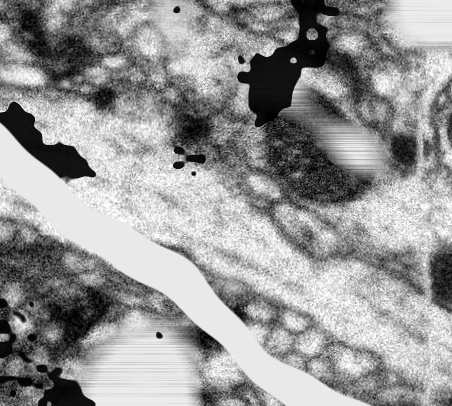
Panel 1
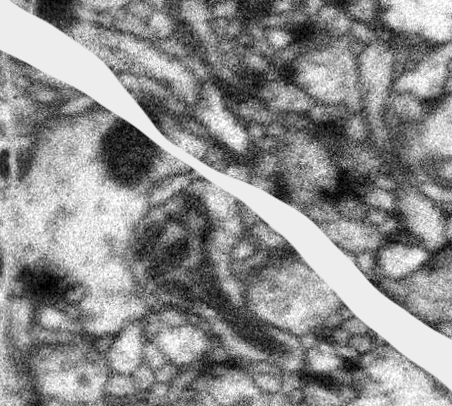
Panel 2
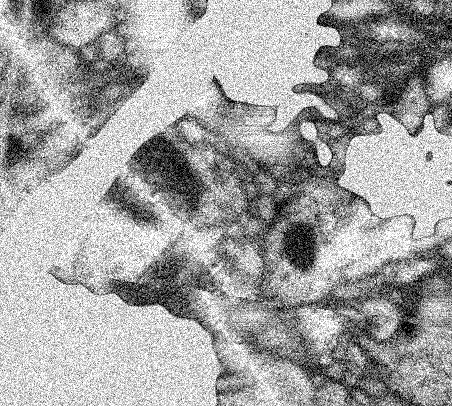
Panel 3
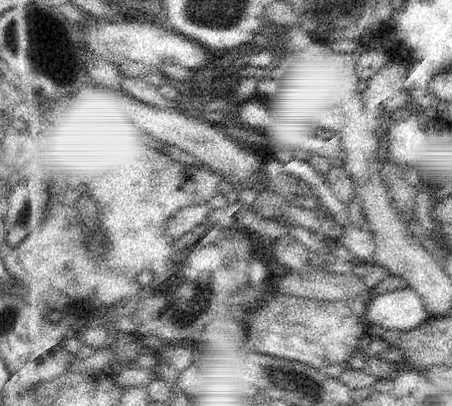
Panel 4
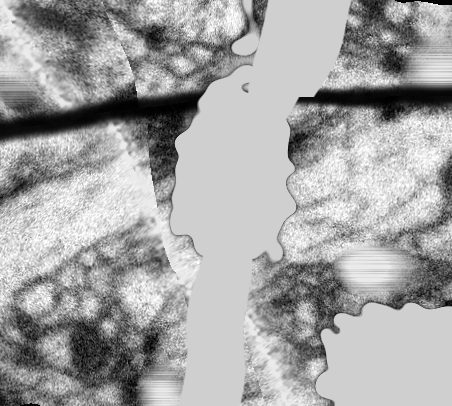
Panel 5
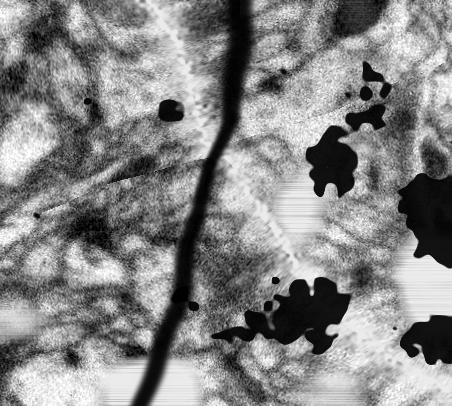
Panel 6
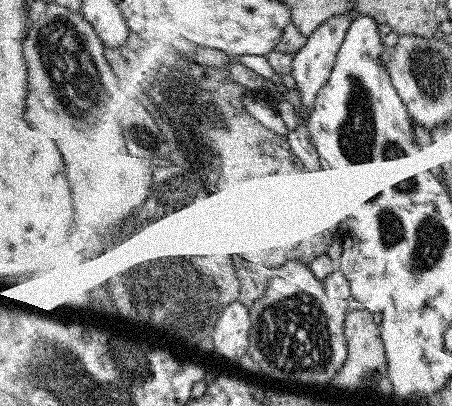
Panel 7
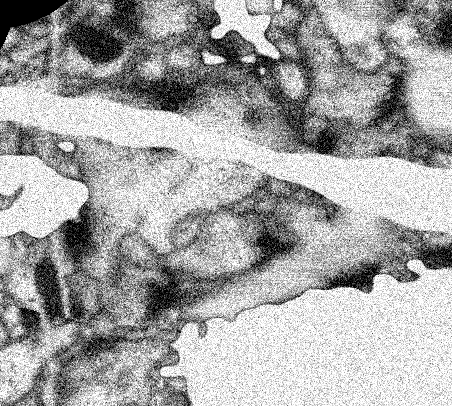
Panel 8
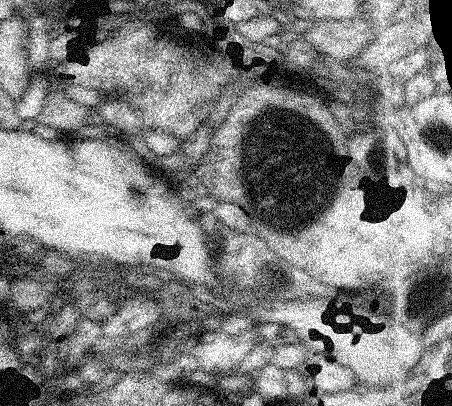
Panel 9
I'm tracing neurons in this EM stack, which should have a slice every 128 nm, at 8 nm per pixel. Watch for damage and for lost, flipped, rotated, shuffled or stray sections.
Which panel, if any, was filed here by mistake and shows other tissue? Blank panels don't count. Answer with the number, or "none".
7

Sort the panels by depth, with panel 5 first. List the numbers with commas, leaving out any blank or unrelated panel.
5, 1, 9, 3, 2, 4, 6, 8

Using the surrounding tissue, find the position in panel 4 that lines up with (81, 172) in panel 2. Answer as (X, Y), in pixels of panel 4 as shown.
(104, 210)

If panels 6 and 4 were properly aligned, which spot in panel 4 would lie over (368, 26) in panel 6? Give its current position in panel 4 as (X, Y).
(51, 73)

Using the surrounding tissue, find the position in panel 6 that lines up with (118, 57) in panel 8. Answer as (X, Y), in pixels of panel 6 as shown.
(331, 31)

